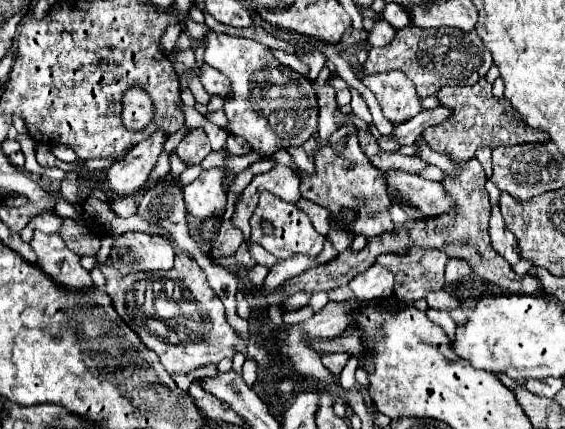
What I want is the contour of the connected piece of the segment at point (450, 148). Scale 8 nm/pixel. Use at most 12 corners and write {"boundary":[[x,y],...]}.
{"boundary":[[486,80],[446,86],[452,110],[422,136],[466,164],[482,146],[534,142],[530,128]]}

